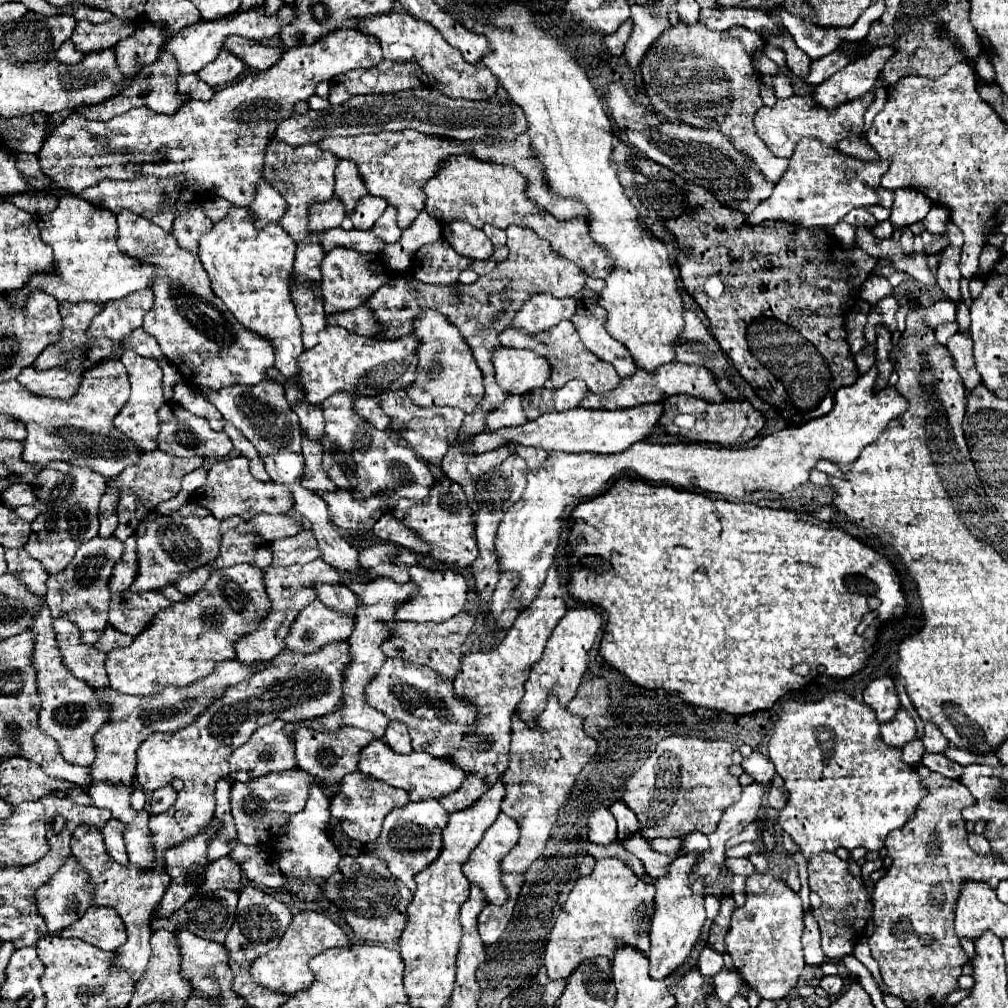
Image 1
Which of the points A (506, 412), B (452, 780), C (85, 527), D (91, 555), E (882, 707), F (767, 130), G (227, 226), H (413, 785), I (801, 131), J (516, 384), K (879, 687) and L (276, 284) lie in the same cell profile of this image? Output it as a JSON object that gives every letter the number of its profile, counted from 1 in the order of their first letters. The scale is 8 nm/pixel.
{"A":1,"B":2,"C":3,"D":4,"E":5,"F":6,"G":7,"H":2,"I":6,"J":8,"K":5,"L":7}

